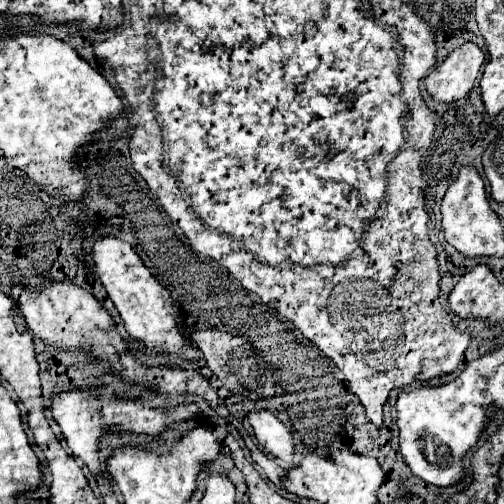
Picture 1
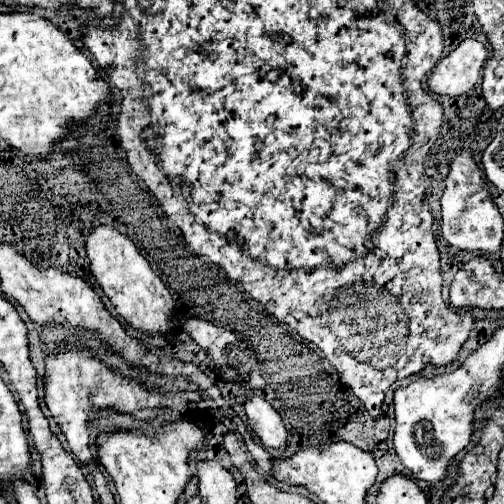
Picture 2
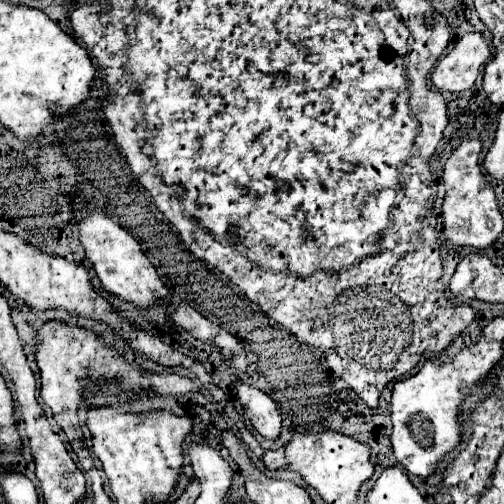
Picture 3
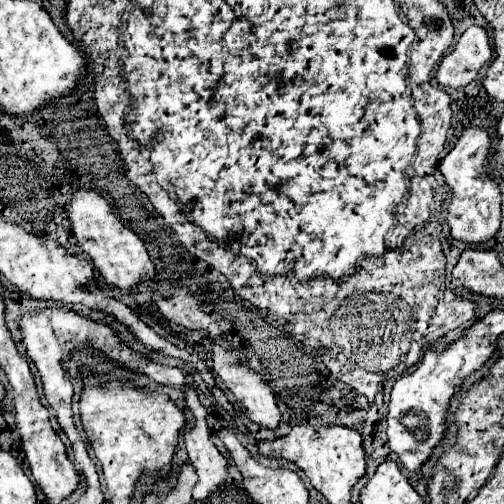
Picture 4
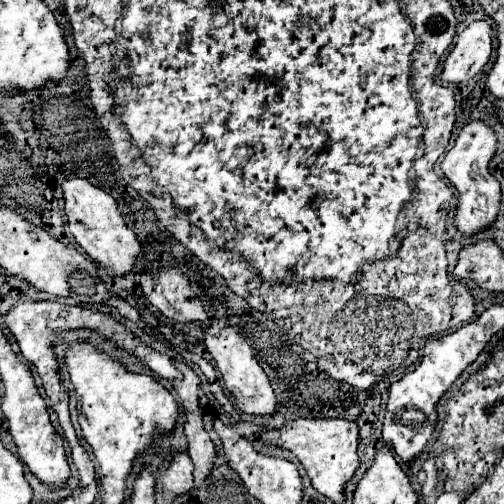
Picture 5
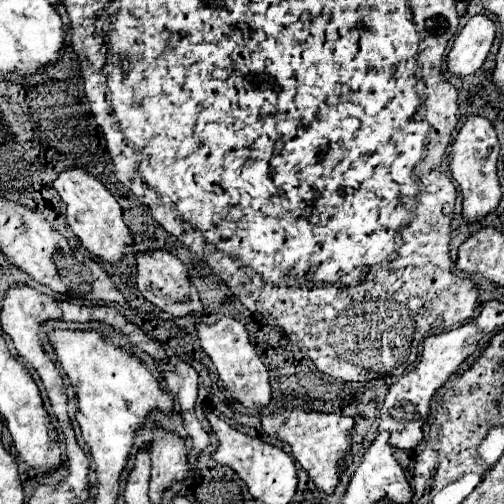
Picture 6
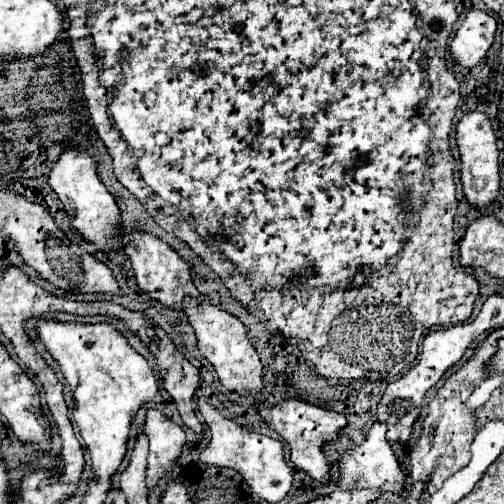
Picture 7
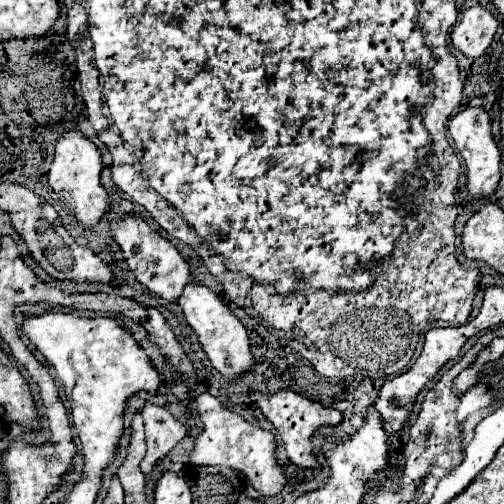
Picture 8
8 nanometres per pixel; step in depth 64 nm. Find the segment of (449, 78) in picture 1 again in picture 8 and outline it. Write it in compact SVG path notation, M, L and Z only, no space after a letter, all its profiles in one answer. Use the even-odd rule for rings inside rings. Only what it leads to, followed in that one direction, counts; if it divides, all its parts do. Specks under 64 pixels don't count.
M476 4L462 14L462 20L452 30L452 44L460 48L468 58L478 58L492 44L494 34L498 30L496 16Z

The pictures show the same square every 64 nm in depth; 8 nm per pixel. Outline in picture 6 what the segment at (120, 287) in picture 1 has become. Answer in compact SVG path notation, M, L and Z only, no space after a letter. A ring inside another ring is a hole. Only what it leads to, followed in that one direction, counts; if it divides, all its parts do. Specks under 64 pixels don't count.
M68 166L64 168L58 178L52 182L58 190L60 198L66 204L66 220L74 234L80 238L82 246L90 250L94 256L100 256L108 262L116 262L124 256L126 246L132 244L130 230L122 222L122 208L116 198L106 190L106 186L96 180L86 166Z

